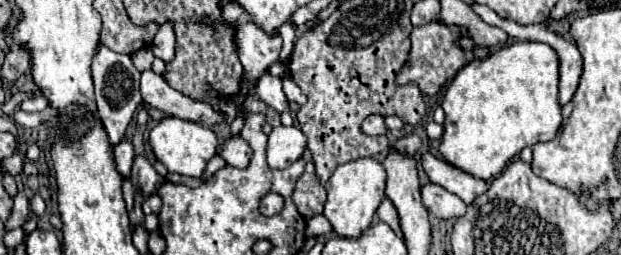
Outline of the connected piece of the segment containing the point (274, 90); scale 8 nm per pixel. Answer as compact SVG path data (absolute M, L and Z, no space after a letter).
M264 73L260 79L258 79L258 85L256 85L256 95L268 103L272 109L276 109L278 113L286 111L288 109L288 99L282 91L282 79L280 77L272 77L268 73Z

